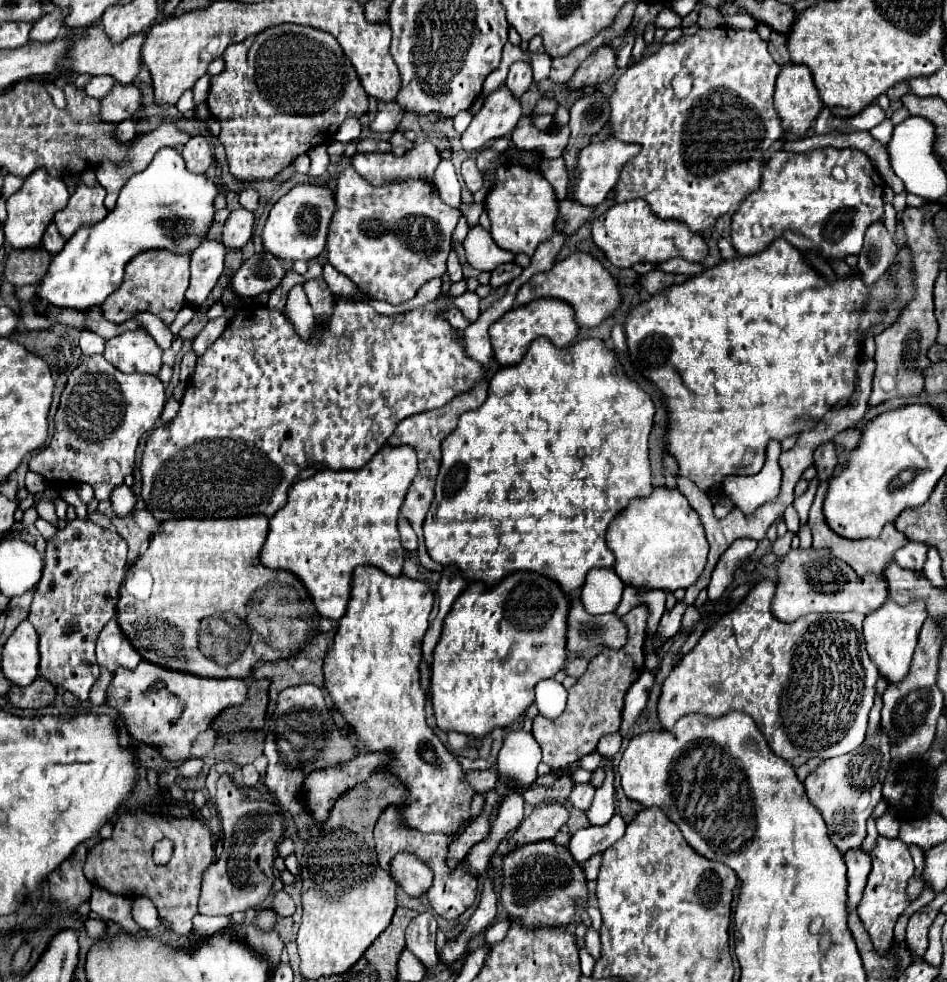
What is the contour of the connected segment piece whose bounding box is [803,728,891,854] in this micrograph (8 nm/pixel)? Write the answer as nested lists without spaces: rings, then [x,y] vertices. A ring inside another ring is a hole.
[[[881,728],[871,734],[857,750],[823,760],[807,778],[805,792],[813,806],[817,806],[827,822],[831,842],[845,854],[851,848],[861,846],[867,836],[867,818],[881,800],[881,788],[885,774],[889,772],[889,736]]]

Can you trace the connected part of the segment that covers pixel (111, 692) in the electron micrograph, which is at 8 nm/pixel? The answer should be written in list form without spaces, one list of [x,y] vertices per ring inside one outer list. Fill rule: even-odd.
[[[139,662],[135,670],[115,670],[113,680],[107,688],[105,702],[121,714],[123,726],[131,734],[131,738],[157,748],[165,760],[177,762],[189,758],[191,744],[195,742],[199,732],[207,730],[207,726],[223,710],[243,704],[245,696],[247,686],[237,678],[209,680],[193,674],[165,670],[151,662]],[[169,694],[183,704],[181,714],[169,714]]]

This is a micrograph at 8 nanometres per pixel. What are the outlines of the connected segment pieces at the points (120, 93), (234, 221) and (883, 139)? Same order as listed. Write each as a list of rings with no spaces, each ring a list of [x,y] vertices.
[[[127,84],[127,86],[113,86],[111,92],[101,100],[101,120],[103,122],[113,122],[119,124],[127,118],[131,118],[139,106],[141,106],[141,92],[137,86]]]
[[[239,208],[239,210],[233,210],[229,214],[229,218],[225,220],[225,228],[223,228],[223,246],[225,250],[241,250],[251,234],[253,234],[253,212],[245,210],[245,208]]]
[[[885,120],[885,122],[881,122],[879,126],[875,126],[875,128],[871,130],[871,136],[873,136],[875,140],[879,140],[881,144],[885,144],[885,146],[889,144],[891,134],[893,134],[893,124],[891,124],[891,120]]]

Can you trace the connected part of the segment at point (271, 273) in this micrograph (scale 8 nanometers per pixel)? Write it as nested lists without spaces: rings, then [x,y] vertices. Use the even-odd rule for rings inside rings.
[[[269,252],[255,254],[249,260],[245,260],[239,272],[235,274],[233,288],[241,296],[255,298],[261,292],[273,292],[275,288],[279,288],[285,274],[287,274],[285,260],[277,260]]]

